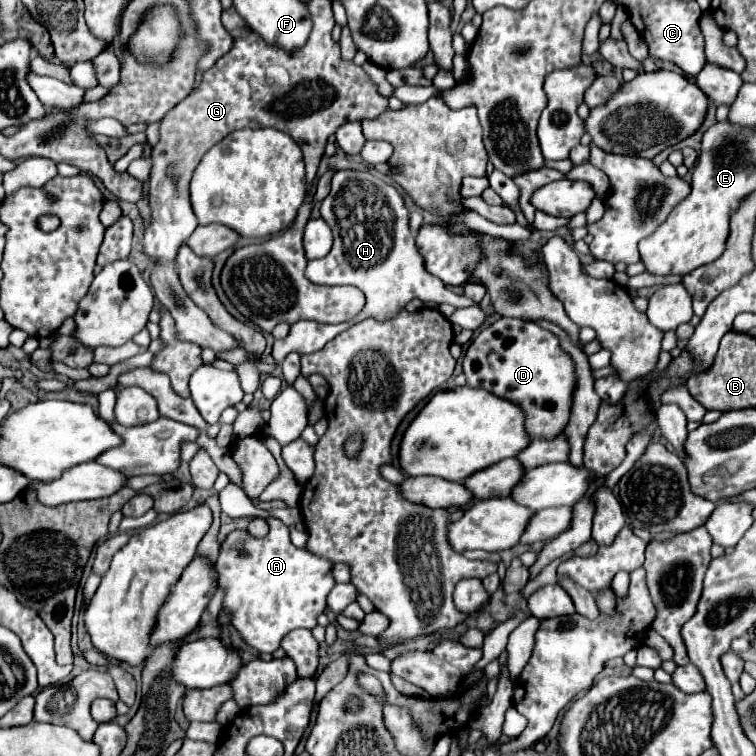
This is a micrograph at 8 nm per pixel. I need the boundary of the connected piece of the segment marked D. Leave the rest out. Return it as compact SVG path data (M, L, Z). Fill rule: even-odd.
M501 317L487 325L469 345L463 357L467 385L485 389L523 409L529 437L555 439L569 425L573 411L573 393L577 387L575 363L561 349L559 337L537 323Z

